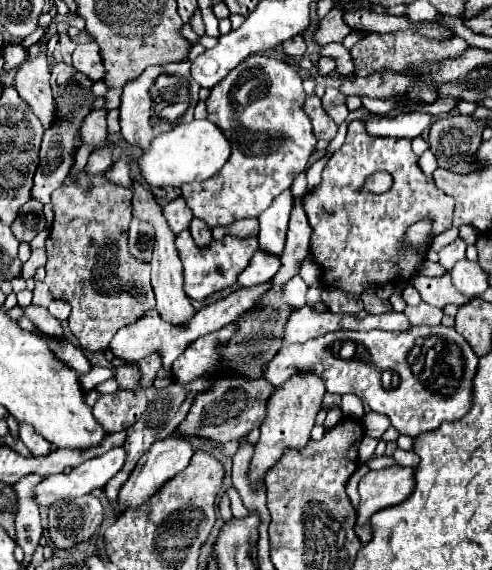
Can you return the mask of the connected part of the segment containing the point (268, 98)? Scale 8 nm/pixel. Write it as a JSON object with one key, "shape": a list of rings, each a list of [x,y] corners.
{"shape":[[[250,56],[220,80],[208,100],[208,120],[214,122],[232,146],[228,162],[206,182],[182,186],[190,210],[210,228],[230,226],[236,220],[258,218],[272,200],[292,186],[292,180],[306,170],[316,146],[310,118],[302,110],[306,94],[298,72],[280,60]]]}

